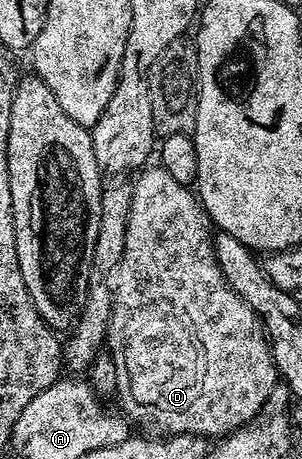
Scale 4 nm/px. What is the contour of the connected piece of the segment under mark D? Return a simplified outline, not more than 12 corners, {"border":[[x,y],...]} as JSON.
{"border":[[132,182],[105,332],[154,434],[221,439],[279,383],[214,226]]}

